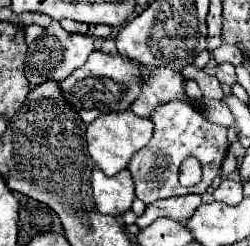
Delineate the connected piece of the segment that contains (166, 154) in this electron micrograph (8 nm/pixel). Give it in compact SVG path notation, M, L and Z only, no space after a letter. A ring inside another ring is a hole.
M172 100L162 106L158 106L152 112L152 122L154 122L154 134L148 146L144 150L138 150L132 160L128 162L128 170L134 180L134 190L136 198L140 198L144 204L156 202L160 198L170 198L170 196L186 196L186 194L204 194L206 188L212 184L216 176L220 176L222 170L222 160L226 156L228 144L226 144L226 128L216 126L208 122L198 108L194 108L190 102L182 100ZM188 156L202 159L202 180L196 186L184 188L178 182L178 168L182 160Z

